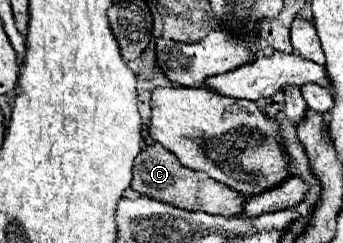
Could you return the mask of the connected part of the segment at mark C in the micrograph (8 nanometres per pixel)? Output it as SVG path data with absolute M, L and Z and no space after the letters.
M150 144L138 154L138 158L134 160L134 178L130 188L140 196L148 196L158 202L162 200L176 208L186 208L190 212L220 214L220 216L238 216L242 212L242 202L244 202L244 198L236 190L212 180L204 172L194 172L182 166L176 160L176 156L160 144Z

